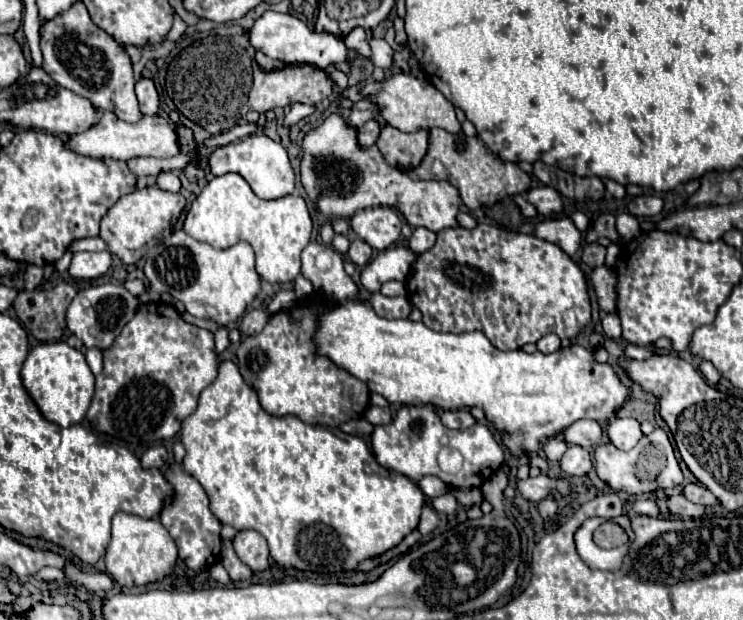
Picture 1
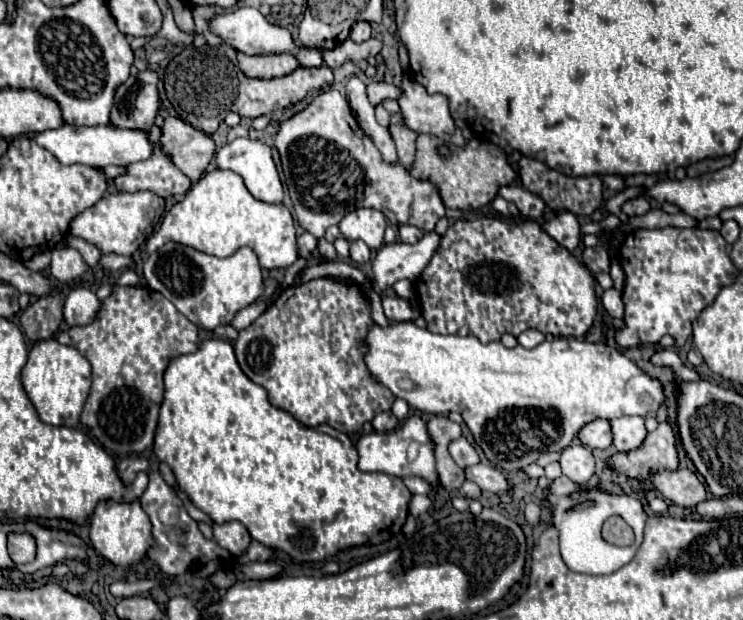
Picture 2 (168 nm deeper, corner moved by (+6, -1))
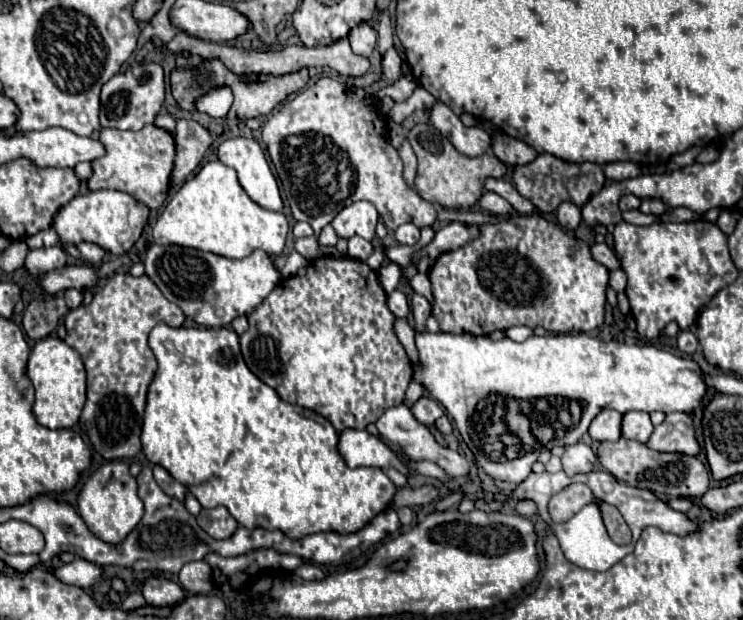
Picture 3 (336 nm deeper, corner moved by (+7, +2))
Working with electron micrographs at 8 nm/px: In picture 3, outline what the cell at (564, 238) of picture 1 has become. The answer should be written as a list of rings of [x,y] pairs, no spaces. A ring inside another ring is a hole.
[[[569,201],[561,203],[557,207],[557,221],[563,229],[569,229],[569,231],[575,231],[577,225],[581,223],[581,209]]]

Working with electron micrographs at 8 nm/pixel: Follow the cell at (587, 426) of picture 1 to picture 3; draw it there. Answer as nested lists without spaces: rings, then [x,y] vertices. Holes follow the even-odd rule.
[[[603,409],[589,427],[589,435],[595,441],[617,441],[621,437],[619,433],[619,411],[613,409]]]

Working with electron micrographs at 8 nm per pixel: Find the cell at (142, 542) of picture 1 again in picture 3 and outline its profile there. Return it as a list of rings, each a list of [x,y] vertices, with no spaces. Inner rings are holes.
[[[109,461],[95,469],[81,485],[77,495],[77,511],[87,527],[103,541],[117,543],[121,537],[133,531],[133,525],[141,519],[143,505],[137,495],[137,481],[129,473],[129,465],[123,461]]]

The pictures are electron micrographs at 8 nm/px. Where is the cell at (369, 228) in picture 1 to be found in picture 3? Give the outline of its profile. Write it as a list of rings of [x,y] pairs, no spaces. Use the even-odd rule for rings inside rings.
[[[357,201],[357,203],[351,203],[349,207],[341,209],[337,213],[337,217],[331,221],[331,227],[343,239],[359,235],[359,237],[371,241],[375,237],[377,219],[379,219],[379,213],[369,201]]]

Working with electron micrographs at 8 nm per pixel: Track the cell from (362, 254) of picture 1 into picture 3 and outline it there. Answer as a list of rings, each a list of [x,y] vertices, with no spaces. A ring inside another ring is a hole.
[[[353,235],[353,237],[349,239],[349,251],[347,251],[349,257],[355,257],[355,259],[365,261],[371,253],[373,253],[371,241],[367,241],[367,239],[363,239],[363,237],[357,237],[357,235]]]

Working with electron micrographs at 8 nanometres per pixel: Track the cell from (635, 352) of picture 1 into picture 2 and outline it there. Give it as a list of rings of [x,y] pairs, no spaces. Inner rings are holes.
[[[658,350],[658,352],[654,352],[650,362],[654,366],[666,366],[666,368],[670,368],[676,374],[678,380],[700,380],[696,370],[694,368],[686,368],[684,362],[678,358],[678,354],[672,352],[672,350]]]

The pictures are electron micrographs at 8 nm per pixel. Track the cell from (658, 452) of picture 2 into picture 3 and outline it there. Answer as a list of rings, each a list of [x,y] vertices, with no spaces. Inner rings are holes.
[[[669,413],[667,419],[655,427],[647,445],[657,451],[675,451],[685,455],[699,455],[701,449],[695,437],[693,419],[687,413]]]

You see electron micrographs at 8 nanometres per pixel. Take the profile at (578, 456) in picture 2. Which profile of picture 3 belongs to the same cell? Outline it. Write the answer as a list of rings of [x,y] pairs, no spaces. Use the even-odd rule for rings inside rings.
[[[575,443],[575,445],[565,447],[561,461],[563,461],[563,471],[569,477],[573,477],[577,473],[589,473],[597,465],[597,457],[595,457],[593,449],[587,447],[585,443]]]

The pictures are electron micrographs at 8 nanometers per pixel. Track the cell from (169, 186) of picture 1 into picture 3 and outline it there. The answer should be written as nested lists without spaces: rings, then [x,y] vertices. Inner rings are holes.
[[[145,125],[139,131],[121,129],[101,129],[101,139],[105,155],[91,161],[93,175],[87,179],[87,189],[117,189],[133,195],[139,203],[147,205],[151,211],[159,209],[167,199],[169,177],[173,171],[175,143],[171,133],[155,125]]]

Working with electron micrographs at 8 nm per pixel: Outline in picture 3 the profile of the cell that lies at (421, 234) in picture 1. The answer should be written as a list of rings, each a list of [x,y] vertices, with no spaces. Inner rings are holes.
[[[405,223],[395,231],[395,237],[403,245],[415,245],[419,241],[419,227],[415,227],[413,223]]]

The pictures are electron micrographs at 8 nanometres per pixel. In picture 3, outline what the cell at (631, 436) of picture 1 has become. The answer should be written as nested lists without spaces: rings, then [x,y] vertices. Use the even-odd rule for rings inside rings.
[[[629,411],[623,415],[623,425],[621,431],[625,437],[647,443],[647,439],[653,433],[653,423],[649,419],[649,413],[641,413],[641,411]]]

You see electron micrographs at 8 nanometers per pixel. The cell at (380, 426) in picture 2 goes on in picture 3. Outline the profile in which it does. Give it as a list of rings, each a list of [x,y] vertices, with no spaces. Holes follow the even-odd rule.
[[[399,405],[399,407],[387,409],[387,411],[379,417],[379,421],[377,421],[375,425],[377,425],[381,437],[383,437],[387,443],[397,445],[409,459],[413,459],[413,461],[433,461],[433,463],[437,463],[437,465],[439,465],[447,475],[451,475],[451,477],[463,477],[463,475],[469,473],[469,461],[467,461],[463,455],[459,455],[457,451],[453,451],[453,449],[449,449],[449,447],[437,443],[435,437],[433,437],[433,433],[431,433],[423,423],[419,423],[419,421],[413,417],[413,413],[411,413],[411,409],[409,409],[407,405]]]

